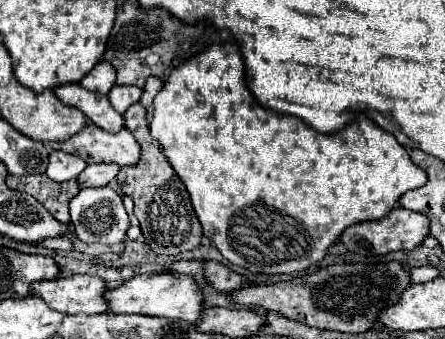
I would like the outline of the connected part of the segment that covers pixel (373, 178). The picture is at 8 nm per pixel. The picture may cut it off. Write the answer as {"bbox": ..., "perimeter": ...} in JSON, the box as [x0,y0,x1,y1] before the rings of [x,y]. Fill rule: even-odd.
{"bbox":[151,44,427,274],"perimeter":[[[211,44],[207,46],[203,52],[195,54],[193,58],[181,62],[177,68],[173,68],[173,72],[169,74],[167,82],[163,84],[163,88],[157,92],[155,96],[155,114],[151,120],[151,136],[155,140],[161,142],[161,148],[167,156],[167,160],[171,162],[171,166],[175,168],[177,176],[183,180],[191,202],[193,202],[193,210],[203,226],[203,234],[207,238],[211,238],[211,242],[215,244],[215,248],[235,266],[241,266],[249,272],[261,272],[261,274],[291,274],[291,272],[301,272],[317,262],[321,262],[327,254],[327,248],[337,242],[337,238],[341,236],[343,228],[363,222],[363,220],[379,220],[385,218],[393,206],[397,204],[397,200],[401,198],[401,194],[405,194],[407,190],[415,190],[419,186],[423,186],[427,182],[427,174],[413,164],[413,160],[409,158],[407,150],[395,140],[393,134],[381,130],[373,120],[369,120],[363,112],[355,114],[355,118],[341,130],[335,134],[321,134],[317,130],[313,130],[311,126],[307,126],[303,120],[299,120],[297,116],[291,114],[279,114],[273,110],[263,108],[255,96],[249,92],[247,84],[245,84],[245,72],[243,72],[243,58],[241,58],[241,50],[239,48],[227,48],[223,44]]]}

